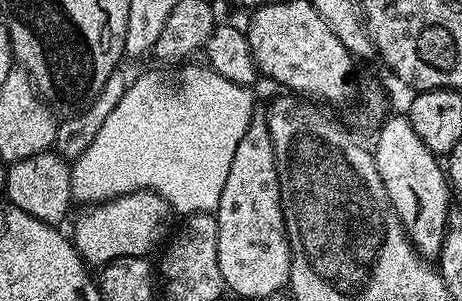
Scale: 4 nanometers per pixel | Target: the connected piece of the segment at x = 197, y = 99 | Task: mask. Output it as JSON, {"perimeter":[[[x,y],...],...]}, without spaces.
{"perimeter":[[[207,65],[187,66],[183,67],[185,70],[177,82],[160,74],[144,74],[129,81],[122,100],[118,100],[114,112],[106,116],[106,124],[98,128],[98,136],[94,136],[90,148],[71,163],[72,197],[77,203],[108,202],[123,194],[151,190],[172,205],[173,211],[215,212],[218,200],[222,200],[222,188],[226,188],[226,176],[230,176],[234,152],[254,121],[252,109],[256,106],[256,98],[252,95],[253,87],[234,84],[234,80],[218,76],[218,72]]]}

